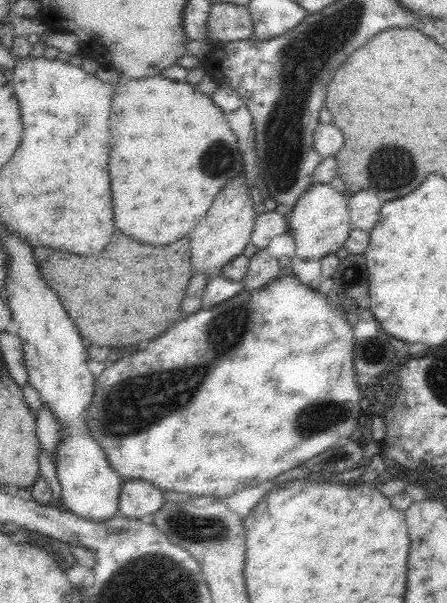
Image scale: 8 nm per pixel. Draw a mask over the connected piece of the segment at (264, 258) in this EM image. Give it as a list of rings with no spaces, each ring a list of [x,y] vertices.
[[[258,249],[249,259],[246,275],[242,279],[244,288],[258,289],[282,273],[279,259],[272,257],[266,249]]]

